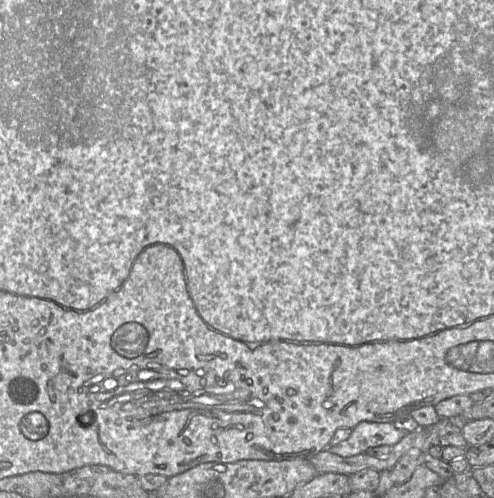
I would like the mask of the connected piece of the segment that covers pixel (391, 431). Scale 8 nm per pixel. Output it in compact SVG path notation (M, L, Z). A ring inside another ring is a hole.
M364 421L352 428L351 435L336 446L327 448L332 453L349 457L365 453L369 449L381 445L393 446L406 433L396 428L393 423Z

